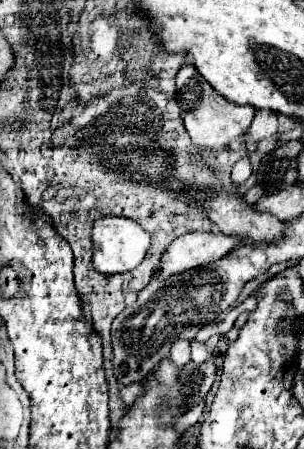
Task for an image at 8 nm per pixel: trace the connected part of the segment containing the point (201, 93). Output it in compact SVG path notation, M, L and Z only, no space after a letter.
M184 63L176 75L176 97L182 105L182 121L190 135L190 139L198 147L208 149L224 149L230 145L232 139L242 137L254 119L256 109L252 105L234 105L218 95L208 81L194 69L194 65Z

